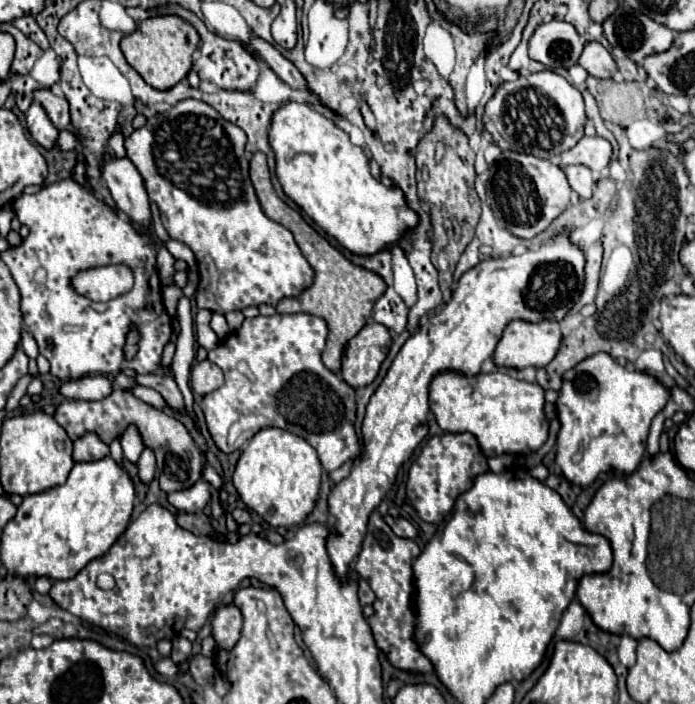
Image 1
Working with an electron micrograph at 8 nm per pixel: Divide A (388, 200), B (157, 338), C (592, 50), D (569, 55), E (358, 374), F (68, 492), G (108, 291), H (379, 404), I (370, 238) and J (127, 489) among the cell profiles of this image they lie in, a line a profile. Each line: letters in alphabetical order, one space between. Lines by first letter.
A I
B
C
D
E
F J
G
H

